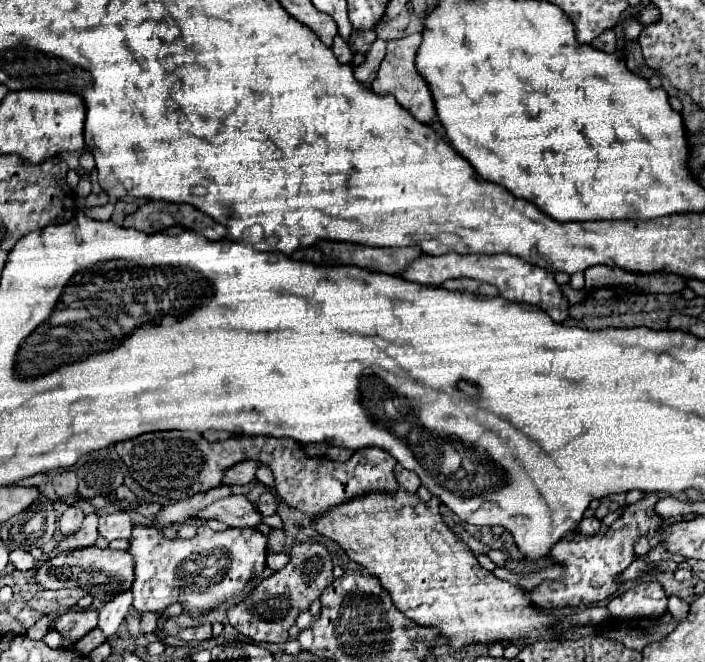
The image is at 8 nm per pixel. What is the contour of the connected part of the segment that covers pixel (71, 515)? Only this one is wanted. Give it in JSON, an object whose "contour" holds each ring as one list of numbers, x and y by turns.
{"contour":[[69,506,69,508,61,514,61,518,59,518,59,530,61,530,61,534,63,534,63,536,75,534,75,530,79,530,83,518,85,518,83,510]]}

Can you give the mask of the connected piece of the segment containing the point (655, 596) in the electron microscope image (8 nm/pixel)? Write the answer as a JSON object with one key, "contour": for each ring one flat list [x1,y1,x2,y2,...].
{"contour":[[639,582,631,590,613,598,607,606,611,618,659,618,667,610,667,594,659,582]]}

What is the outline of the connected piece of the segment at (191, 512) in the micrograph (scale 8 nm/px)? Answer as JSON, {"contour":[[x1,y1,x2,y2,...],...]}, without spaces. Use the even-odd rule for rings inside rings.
{"contour":[[219,486,219,488,209,490,207,494,195,494,195,496,191,496,191,498,179,500,179,502,173,504,173,506,163,506,163,510,155,516,153,528,155,528,155,530,163,530,165,526,181,524,181,522,193,518,199,510,203,510,203,506,209,506,209,504,213,504,215,500,225,498,225,496,229,496,229,494,231,494,231,488,229,488,229,486]]}

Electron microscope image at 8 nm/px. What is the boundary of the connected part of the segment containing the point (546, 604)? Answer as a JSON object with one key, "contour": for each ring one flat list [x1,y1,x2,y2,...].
{"contour":[[651,494,627,506,621,518,615,520,607,532,599,532,593,536,573,532,561,538,561,542,553,546,551,558,565,566,565,576,561,580,547,580,539,584,531,592,533,604,541,608,579,608,579,606,597,604,609,598,611,594,615,594,619,588,619,584,615,582,615,576,621,574,635,560,635,552,633,552,635,540,639,536,653,534,661,526,661,518,653,512,657,500,659,498]]}

